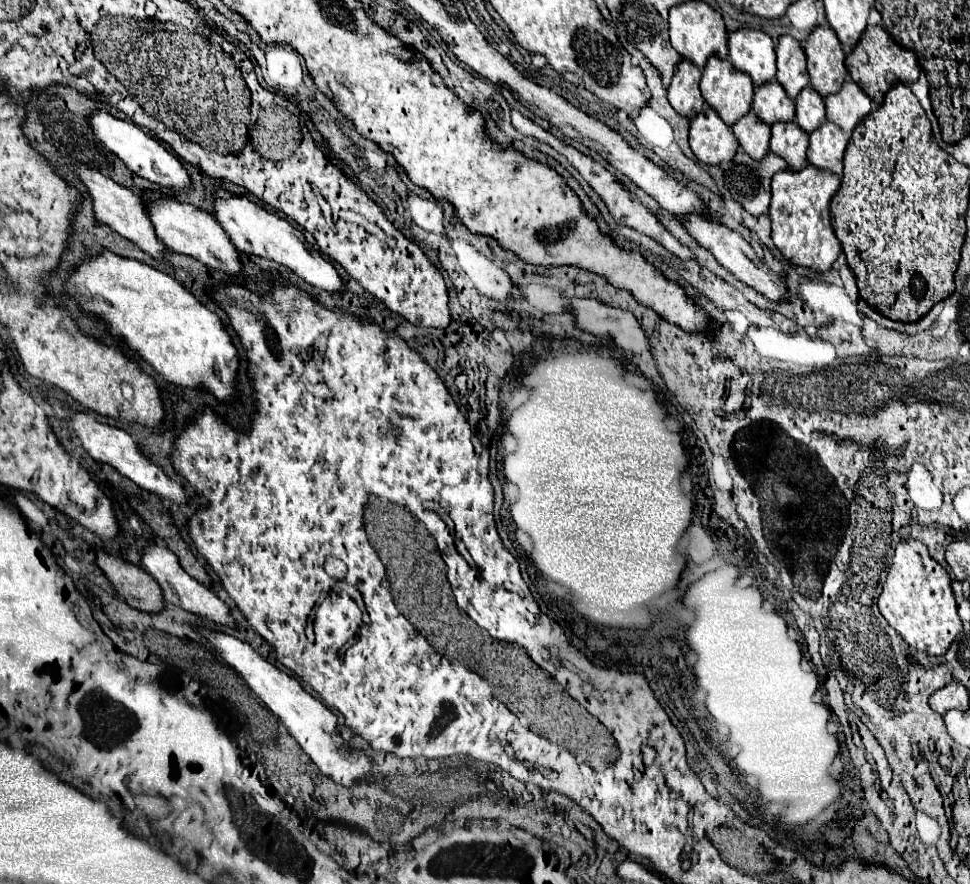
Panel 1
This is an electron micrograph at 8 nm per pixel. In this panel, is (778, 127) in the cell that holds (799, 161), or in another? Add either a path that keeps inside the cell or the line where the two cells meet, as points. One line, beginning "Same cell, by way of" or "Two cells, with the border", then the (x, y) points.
Same cell, by way of (784, 154)

